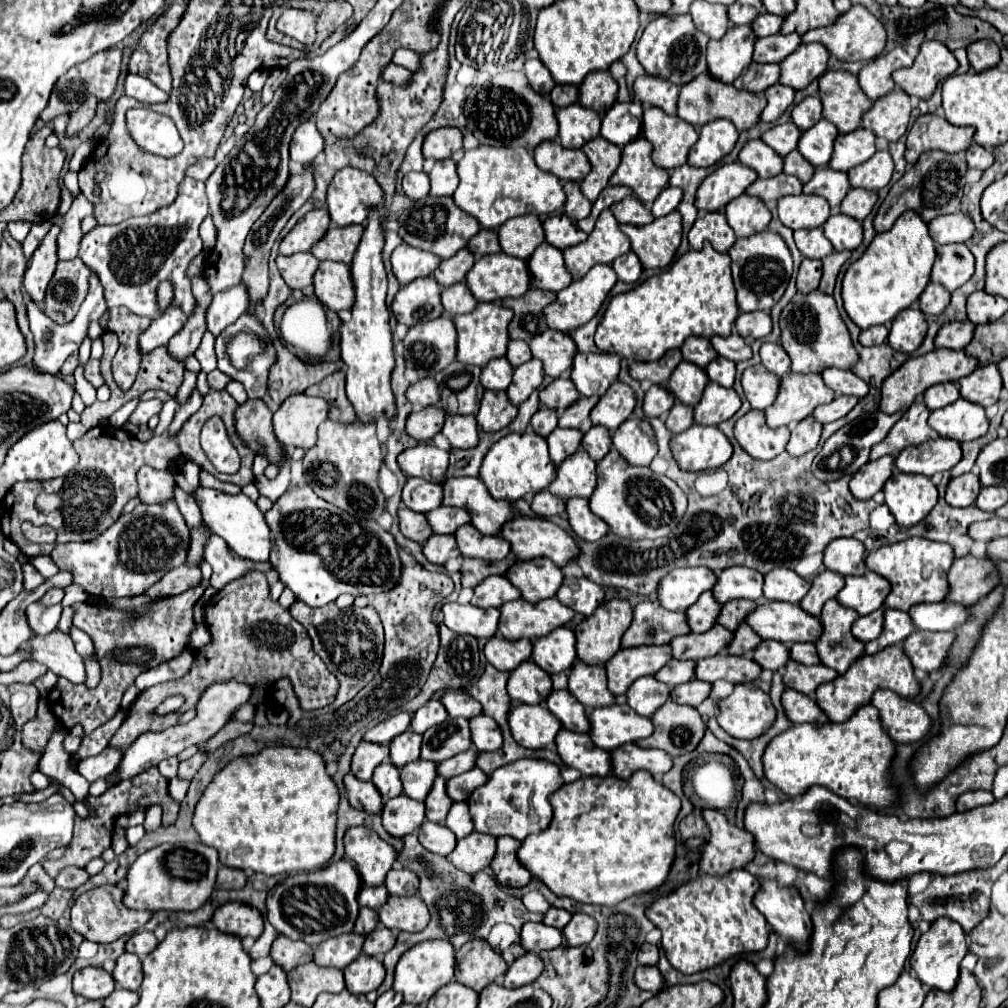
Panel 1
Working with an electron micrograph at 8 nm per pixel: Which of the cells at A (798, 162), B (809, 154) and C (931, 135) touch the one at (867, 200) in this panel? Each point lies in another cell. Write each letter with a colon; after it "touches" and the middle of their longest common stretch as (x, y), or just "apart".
A: apart
B: apart
C: apart

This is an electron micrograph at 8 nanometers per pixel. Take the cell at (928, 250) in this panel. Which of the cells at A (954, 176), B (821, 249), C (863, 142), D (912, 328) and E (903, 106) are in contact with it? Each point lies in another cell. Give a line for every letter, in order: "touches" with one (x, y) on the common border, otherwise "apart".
A: touches (902, 214)
B: apart
C: apart
D: touches (902, 310)
E: apart

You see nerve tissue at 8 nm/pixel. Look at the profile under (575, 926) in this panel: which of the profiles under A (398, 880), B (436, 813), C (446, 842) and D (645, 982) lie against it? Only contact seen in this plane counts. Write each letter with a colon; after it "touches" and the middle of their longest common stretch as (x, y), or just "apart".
A: apart
B: apart
C: apart
D: apart

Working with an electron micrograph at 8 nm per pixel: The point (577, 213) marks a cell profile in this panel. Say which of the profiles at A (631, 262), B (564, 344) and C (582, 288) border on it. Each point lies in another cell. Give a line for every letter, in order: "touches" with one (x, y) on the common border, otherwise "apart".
A: apart
B: apart
C: apart

